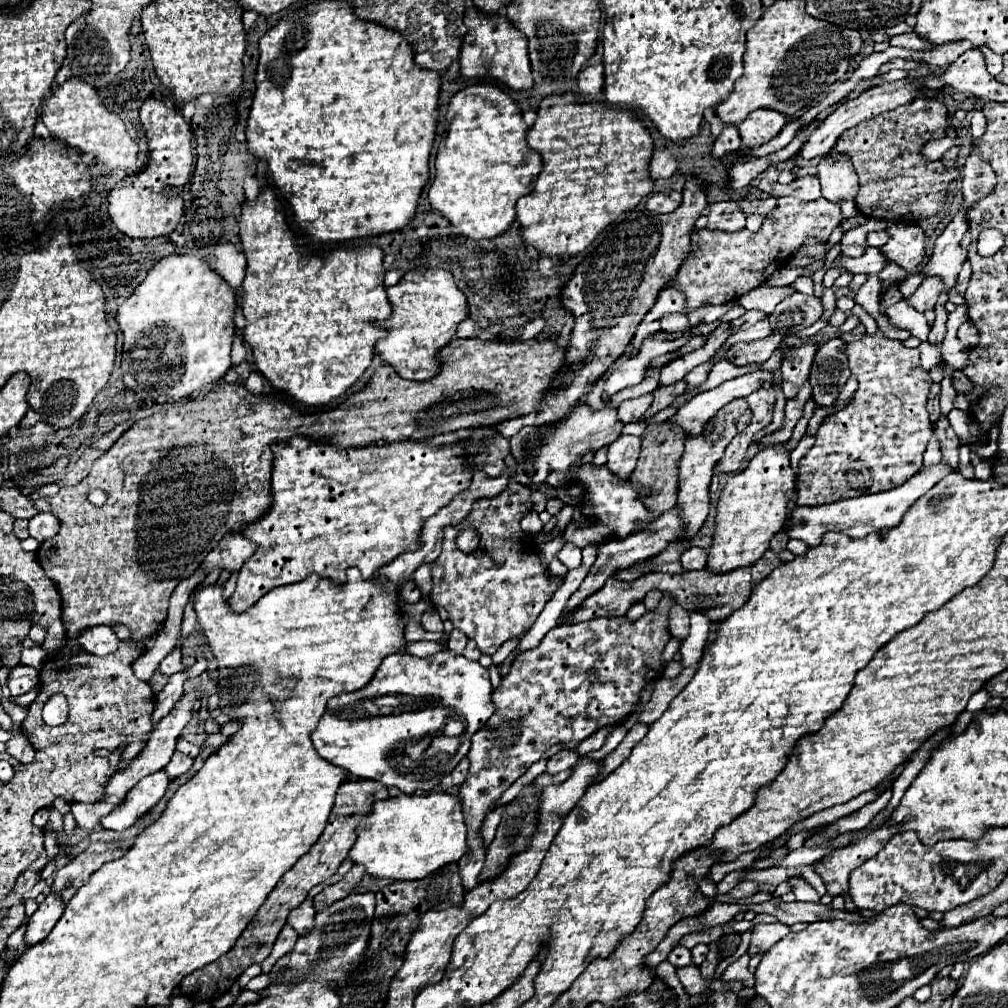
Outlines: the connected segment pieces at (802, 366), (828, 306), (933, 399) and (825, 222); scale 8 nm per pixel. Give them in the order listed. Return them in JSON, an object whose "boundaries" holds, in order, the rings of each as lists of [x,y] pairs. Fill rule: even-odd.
{"boundaries":[[[[797,342],[797,344],[793,344],[793,354],[789,354],[789,358],[785,358],[785,362],[781,364],[783,380],[795,384],[797,388],[807,384],[809,368],[811,368],[815,350],[817,350],[817,346],[813,342],[807,342],[807,344]]],[[[823,286],[823,298],[821,298],[821,302],[823,302],[823,314],[821,314],[821,320],[829,320],[831,318],[831,314],[835,312],[835,294],[833,294],[833,290],[831,288],[825,288]]],[[[939,384],[933,386],[933,390],[931,390],[931,394],[929,394],[929,402],[927,402],[929,418],[931,418],[933,422],[937,422],[937,418],[939,418],[939,394],[935,394],[935,392],[939,392]]],[[[787,196],[777,199],[773,214],[769,214],[759,232],[749,232],[747,228],[739,232],[721,232],[709,228],[693,230],[691,252],[679,266],[677,274],[665,284],[665,288],[677,290],[685,296],[685,312],[697,310],[707,304],[731,302],[733,298],[739,298],[757,288],[759,276],[765,278],[773,274],[775,268],[781,268],[807,236],[815,236],[821,242],[827,242],[829,234],[839,222],[839,204],[833,204],[825,198],[805,202]]]]}

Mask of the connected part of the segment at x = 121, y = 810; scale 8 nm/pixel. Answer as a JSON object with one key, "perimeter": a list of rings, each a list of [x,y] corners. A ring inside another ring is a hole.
{"perimeter":[[[163,770],[157,774],[149,774],[149,778],[143,778],[141,782],[137,782],[137,786],[133,786],[127,792],[125,800],[121,802],[121,806],[117,806],[117,810],[101,818],[103,828],[115,832],[123,832],[131,828],[151,806],[155,806],[161,800],[167,786],[169,786],[169,778]]]}

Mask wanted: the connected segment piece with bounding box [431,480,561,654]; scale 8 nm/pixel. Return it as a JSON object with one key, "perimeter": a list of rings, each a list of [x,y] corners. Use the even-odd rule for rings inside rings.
{"perimeter":[[[509,480],[507,488],[493,496],[493,498],[479,498],[473,502],[471,514],[457,524],[455,528],[447,528],[443,536],[443,550],[439,558],[433,562],[433,590],[431,590],[431,602],[435,606],[441,606],[447,610],[449,620],[457,630],[461,630],[465,636],[477,642],[477,648],[483,654],[493,654],[505,640],[515,638],[519,634],[525,634],[529,626],[533,624],[533,618],[543,610],[545,602],[553,596],[553,590],[561,584],[561,580],[551,578],[545,564],[539,562],[535,556],[535,544],[533,536],[525,534],[519,526],[519,520],[531,510],[531,488],[523,486],[515,480]],[[471,528],[479,536],[479,546],[473,552],[461,552],[457,548],[457,536],[461,530]]]}

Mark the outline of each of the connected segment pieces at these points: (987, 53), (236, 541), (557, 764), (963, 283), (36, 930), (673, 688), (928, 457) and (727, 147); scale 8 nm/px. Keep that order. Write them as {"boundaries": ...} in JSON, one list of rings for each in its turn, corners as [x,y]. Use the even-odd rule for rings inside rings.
{"boundaries":[[[[977,46],[977,50],[981,50],[981,52],[983,52],[985,62],[987,62],[987,70],[989,70],[993,76],[997,76],[997,74],[1003,70],[1003,60],[1001,60],[1001,56],[999,56],[999,54],[995,54],[993,50],[985,48],[985,46]]],[[[229,532],[225,538],[219,542],[217,550],[213,550],[203,562],[201,568],[205,572],[211,572],[215,568],[227,570],[227,572],[237,572],[243,562],[253,554],[255,546],[247,542],[247,538],[241,538],[239,532]]],[[[571,750],[571,752],[557,752],[555,756],[551,756],[547,760],[545,772],[551,774],[551,776],[555,776],[555,774],[559,774],[563,770],[569,770],[577,762],[577,758],[579,758],[579,754],[575,750]]],[[[966,260],[959,273],[957,284],[956,284],[957,290],[962,296],[965,296],[965,292],[968,288],[968,283],[969,283],[971,274],[972,274],[972,269],[971,269],[970,261]]],[[[51,892],[25,924],[25,944],[35,946],[37,942],[45,940],[53,930],[53,926],[57,924],[57,920],[61,918],[63,908],[65,904]]],[[[689,666],[685,668],[675,680],[667,680],[667,678],[661,678],[657,684],[655,684],[655,692],[651,696],[651,702],[647,704],[647,708],[641,712],[641,722],[645,724],[653,724],[659,714],[663,714],[669,706],[669,702],[685,688],[685,682],[689,682],[689,678],[693,676],[693,670],[697,666]]],[[[933,428],[933,436],[927,444],[927,450],[925,450],[925,458],[923,458],[923,466],[931,466],[933,462],[939,462],[941,460],[941,446],[939,446],[939,440],[935,436],[935,428]]],[[[725,124],[719,138],[715,140],[715,146],[713,146],[713,158],[719,158],[719,156],[725,156],[727,152],[733,152],[733,150],[739,150],[741,148],[741,138],[739,138],[739,130],[735,124]]]]}

